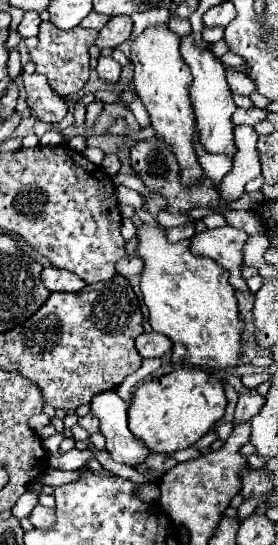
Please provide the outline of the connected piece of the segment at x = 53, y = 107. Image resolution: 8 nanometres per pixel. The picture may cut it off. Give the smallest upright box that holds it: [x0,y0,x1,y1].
[22,74,68,124]

